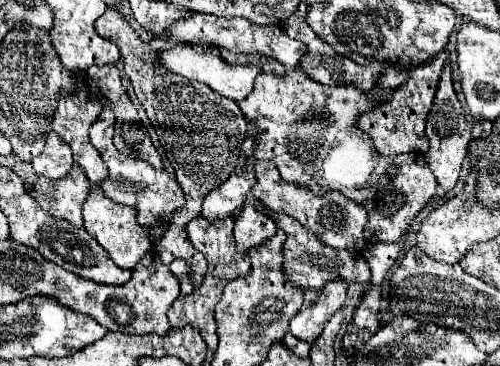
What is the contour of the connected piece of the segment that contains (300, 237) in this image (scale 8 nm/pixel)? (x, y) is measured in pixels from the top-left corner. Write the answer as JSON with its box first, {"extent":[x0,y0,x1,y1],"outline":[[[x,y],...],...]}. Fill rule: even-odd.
{"extent":[265,208,371,290],"outline":[[[265,208],[265,212],[269,216],[273,216],[275,224],[279,228],[283,228],[287,234],[287,242],[283,246],[283,254],[285,254],[283,268],[285,268],[285,274],[289,276],[291,282],[297,282],[305,290],[321,290],[333,278],[343,278],[349,284],[369,284],[371,272],[369,272],[365,256],[361,256],[361,254],[357,256],[353,252],[329,248],[327,244],[321,244],[321,240],[317,240],[317,236],[313,232],[309,232],[309,228],[299,224],[295,218],[289,218],[287,214],[275,214],[267,208]]]}

